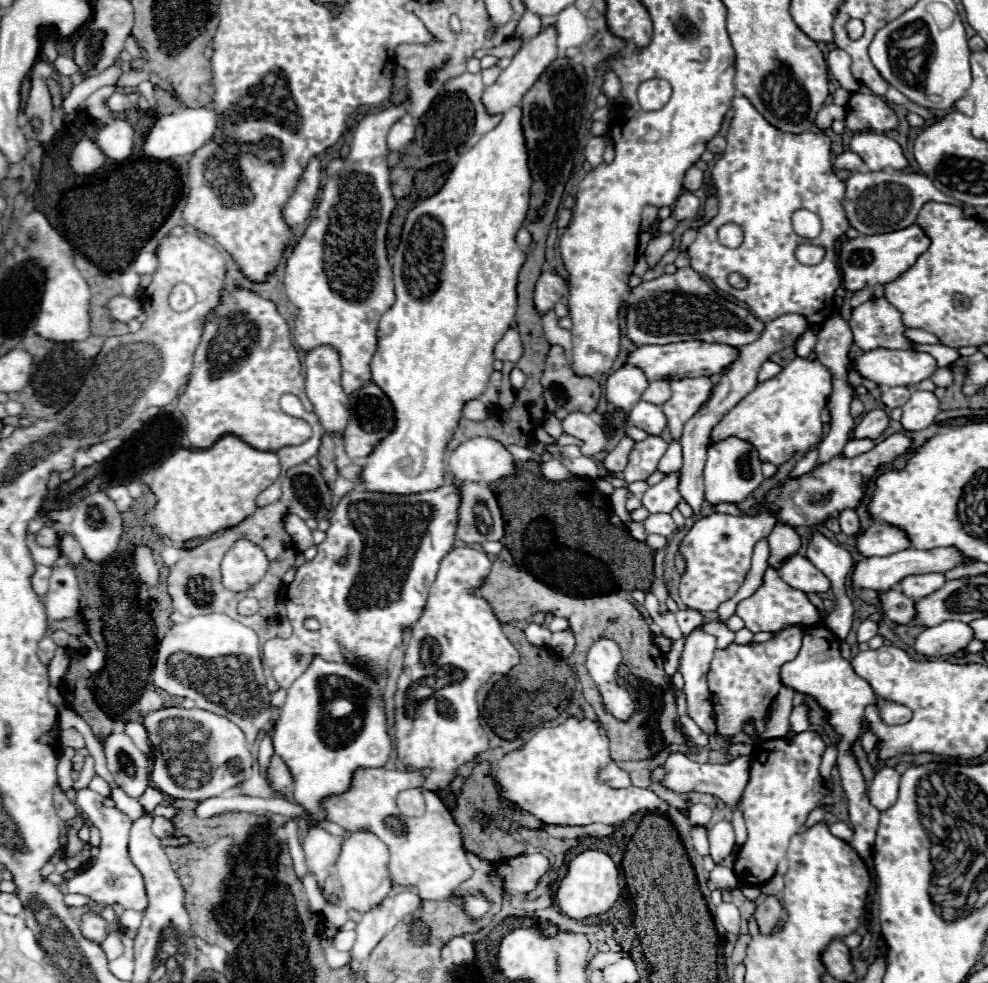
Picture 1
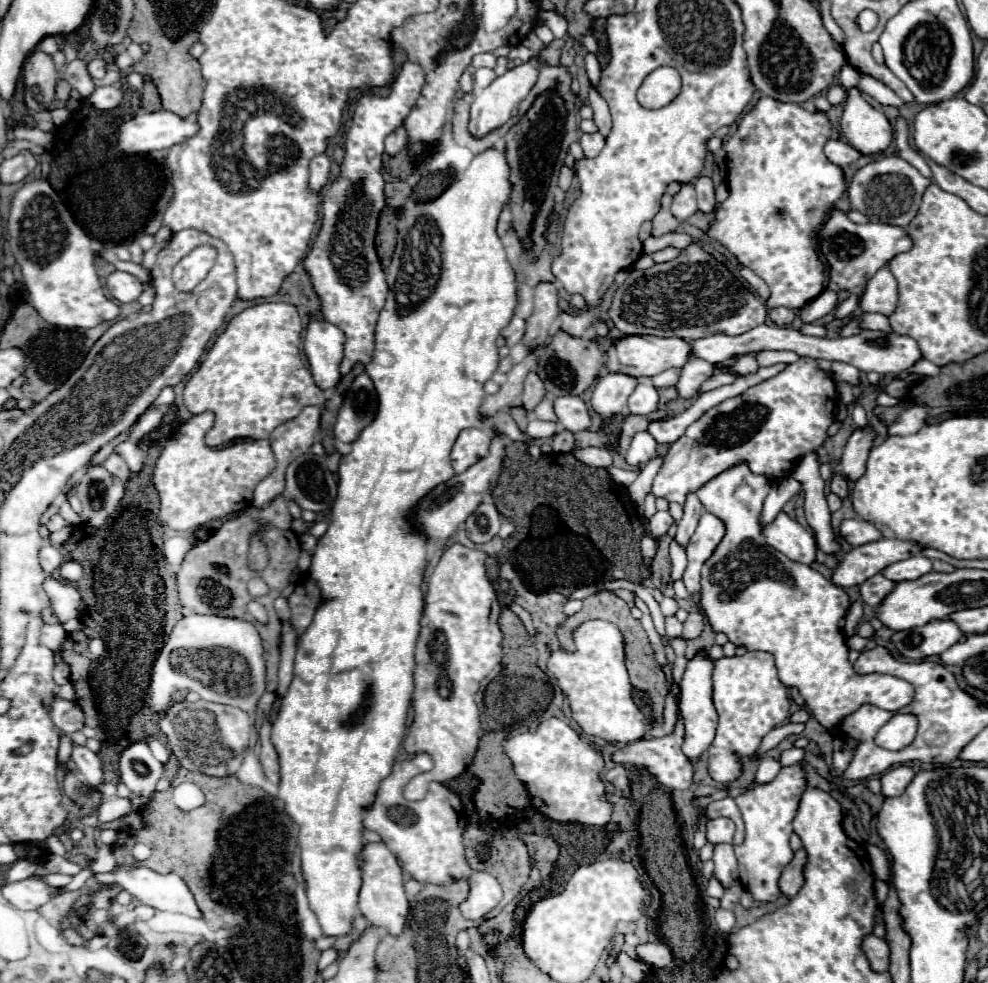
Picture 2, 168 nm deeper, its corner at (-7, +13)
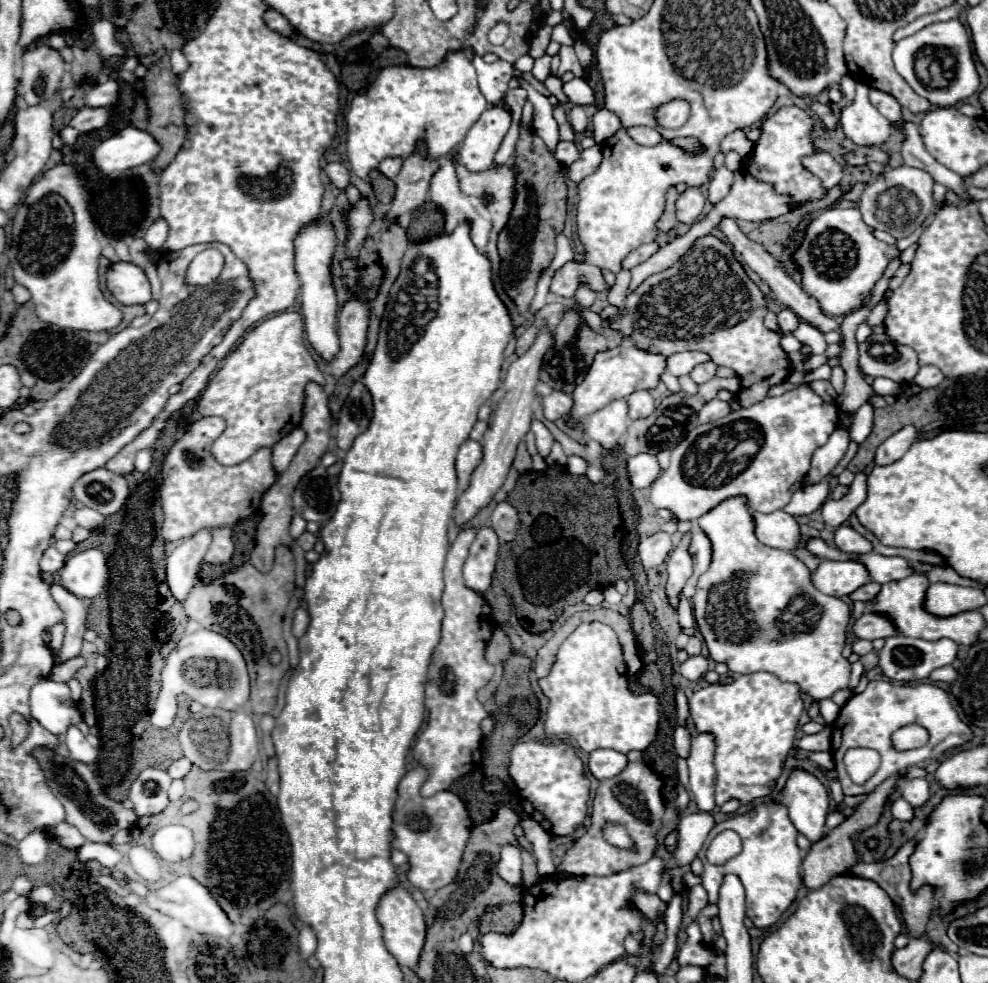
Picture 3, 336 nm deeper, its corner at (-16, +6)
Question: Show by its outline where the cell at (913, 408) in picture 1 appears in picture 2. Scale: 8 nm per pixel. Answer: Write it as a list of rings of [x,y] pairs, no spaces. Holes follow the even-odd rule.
[[[911,406],[909,410],[903,410],[901,416],[887,428],[889,436],[909,436],[915,434],[925,426],[927,408],[925,406]]]

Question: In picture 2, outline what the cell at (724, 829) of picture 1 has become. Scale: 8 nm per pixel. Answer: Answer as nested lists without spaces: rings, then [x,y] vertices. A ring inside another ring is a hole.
[[[717,844],[713,862],[715,862],[713,876],[721,882],[723,888],[731,888],[737,882],[737,878],[739,878],[737,858],[735,858],[733,846],[731,844]]]

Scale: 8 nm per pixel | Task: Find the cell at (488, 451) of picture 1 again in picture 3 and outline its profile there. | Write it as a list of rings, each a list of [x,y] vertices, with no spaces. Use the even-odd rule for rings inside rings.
[[[468,439],[460,445],[458,455],[456,455],[456,473],[458,473],[458,485],[460,489],[468,487],[468,479],[472,475],[472,471],[476,469],[476,465],[480,465],[482,461],[482,443]]]

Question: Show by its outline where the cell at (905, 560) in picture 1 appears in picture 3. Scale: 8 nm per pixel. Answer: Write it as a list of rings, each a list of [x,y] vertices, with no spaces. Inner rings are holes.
[[[856,559],[822,561],[812,573],[812,581],[816,581],[816,587],[826,595],[846,597],[866,585],[870,581],[870,573],[866,565]]]

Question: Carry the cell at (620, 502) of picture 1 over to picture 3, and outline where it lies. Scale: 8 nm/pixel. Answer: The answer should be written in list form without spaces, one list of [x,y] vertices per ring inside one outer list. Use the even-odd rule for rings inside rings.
[[[640,453],[628,459],[628,475],[634,489],[644,489],[652,485],[660,471],[662,469],[658,465],[658,459],[652,453]]]

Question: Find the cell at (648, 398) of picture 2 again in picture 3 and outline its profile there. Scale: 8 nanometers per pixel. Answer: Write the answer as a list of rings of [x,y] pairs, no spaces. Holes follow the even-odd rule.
[[[636,391],[632,393],[632,397],[628,397],[628,405],[630,405],[630,419],[642,419],[654,413],[656,409],[656,401],[648,391]]]

